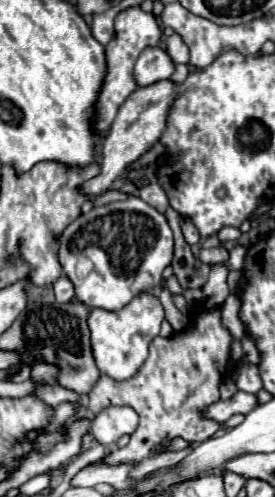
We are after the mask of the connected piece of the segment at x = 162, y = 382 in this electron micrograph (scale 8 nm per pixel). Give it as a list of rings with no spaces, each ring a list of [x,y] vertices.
[[[220,308],[212,312],[198,310],[192,314],[192,326],[188,330],[176,332],[170,338],[156,336],[152,340],[150,356],[136,376],[116,382],[102,374],[90,392],[90,410],[98,414],[104,410],[104,402],[130,406],[140,416],[140,424],[128,446],[108,452],[100,462],[106,462],[108,466],[134,464],[130,478],[142,480],[150,472],[170,468],[184,458],[182,452],[162,450],[170,438],[186,438],[192,444],[212,438],[220,430],[220,424],[206,418],[204,410],[206,406],[220,400],[218,386],[228,372],[230,344],[232,336],[220,322]]]

